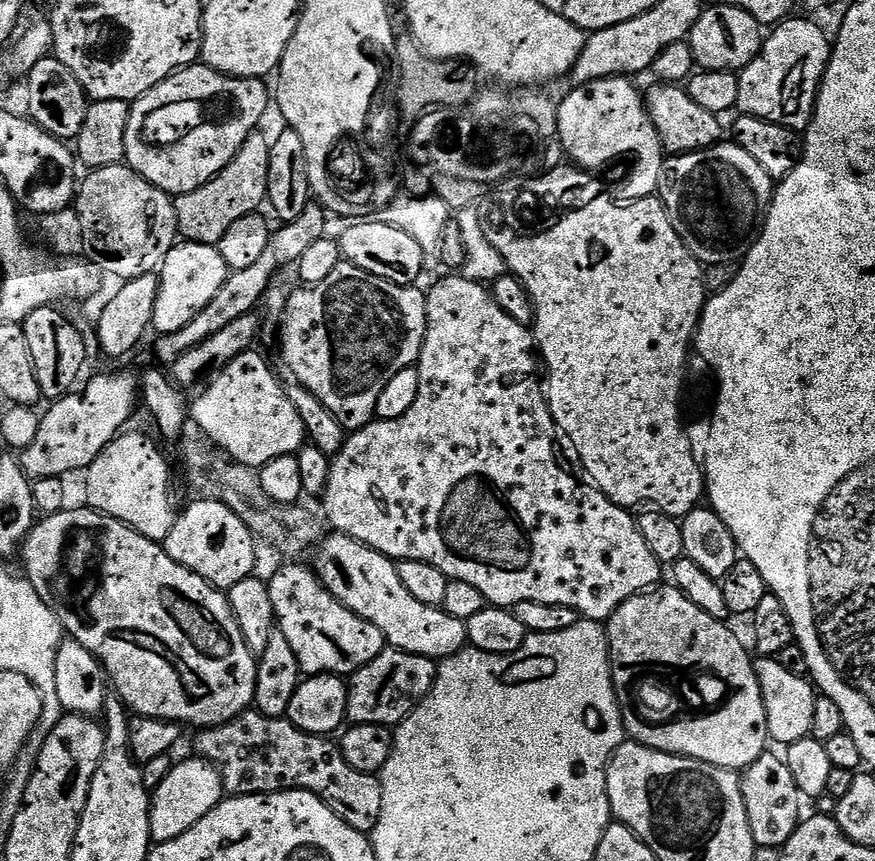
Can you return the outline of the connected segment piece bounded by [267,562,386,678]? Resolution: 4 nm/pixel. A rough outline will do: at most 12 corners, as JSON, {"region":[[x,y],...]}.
{"region":[[311,567],[267,585],[308,676],[348,678],[386,647]]}

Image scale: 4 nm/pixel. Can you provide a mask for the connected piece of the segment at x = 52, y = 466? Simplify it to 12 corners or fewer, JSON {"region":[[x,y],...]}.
{"region":[[96,376],[41,415],[36,482],[89,468],[129,427],[137,377]]}

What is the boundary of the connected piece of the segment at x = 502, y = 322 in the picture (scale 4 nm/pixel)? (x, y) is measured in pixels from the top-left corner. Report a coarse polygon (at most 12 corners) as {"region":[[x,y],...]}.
{"region":[[463,274],[418,398],[332,460],[339,535],[489,605],[661,583],[556,457],[533,333]]}

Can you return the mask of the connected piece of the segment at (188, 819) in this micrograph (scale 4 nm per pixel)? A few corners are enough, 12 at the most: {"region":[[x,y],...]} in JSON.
{"region":[[203,758],[176,762],[151,793],[150,834],[165,844],[225,799]]}

